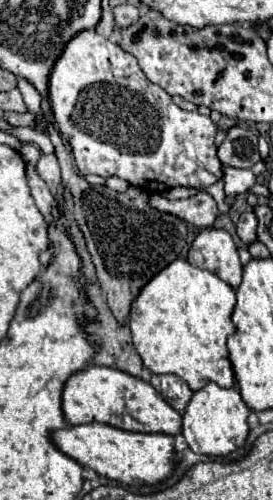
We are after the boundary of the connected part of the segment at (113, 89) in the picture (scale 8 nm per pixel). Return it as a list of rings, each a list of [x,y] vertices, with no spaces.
[[[95,30],[79,32],[57,58],[49,74],[49,102],[83,176],[119,176],[145,192],[177,186],[205,190],[223,178],[215,146],[217,124],[199,112],[165,106],[157,86],[145,78],[135,58],[121,54],[119,46]]]

